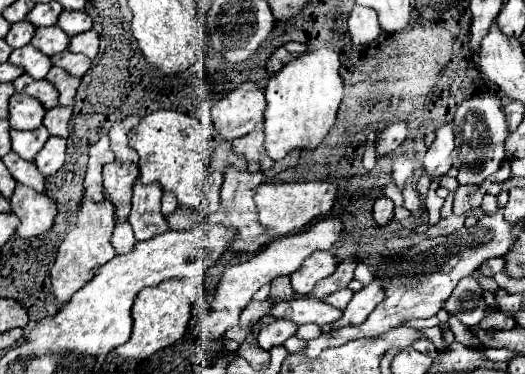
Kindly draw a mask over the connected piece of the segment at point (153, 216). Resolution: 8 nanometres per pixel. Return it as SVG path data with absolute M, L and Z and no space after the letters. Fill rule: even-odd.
M140 180L136 182L132 212L128 218L136 240L150 240L168 230L168 222L160 212L160 200L162 200L160 186L156 184L144 186Z

